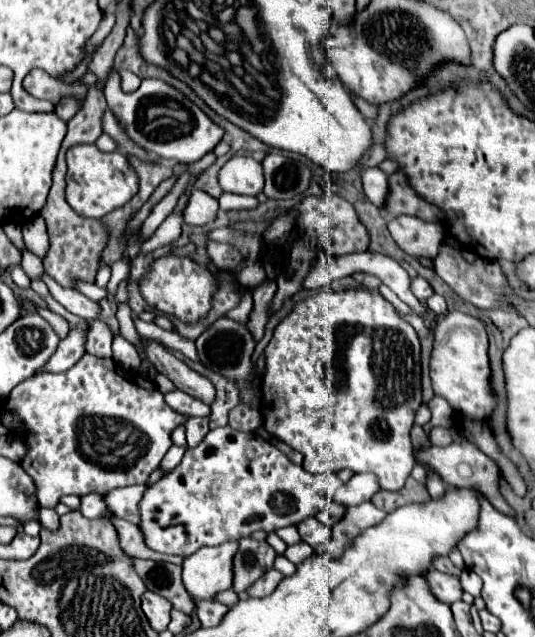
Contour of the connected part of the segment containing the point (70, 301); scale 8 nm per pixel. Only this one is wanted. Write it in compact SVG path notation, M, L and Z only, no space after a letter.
M43 275L43 281L45 281L45 285L49 287L51 295L53 295L69 313L73 313L73 315L77 315L77 317L83 317L83 319L93 319L93 317L97 317L97 315L101 313L99 303L97 303L97 301L91 301L91 299L85 297L83 293L79 293L79 291L75 291L75 289L59 289L57 283L55 283L51 277L47 277L47 275Z

